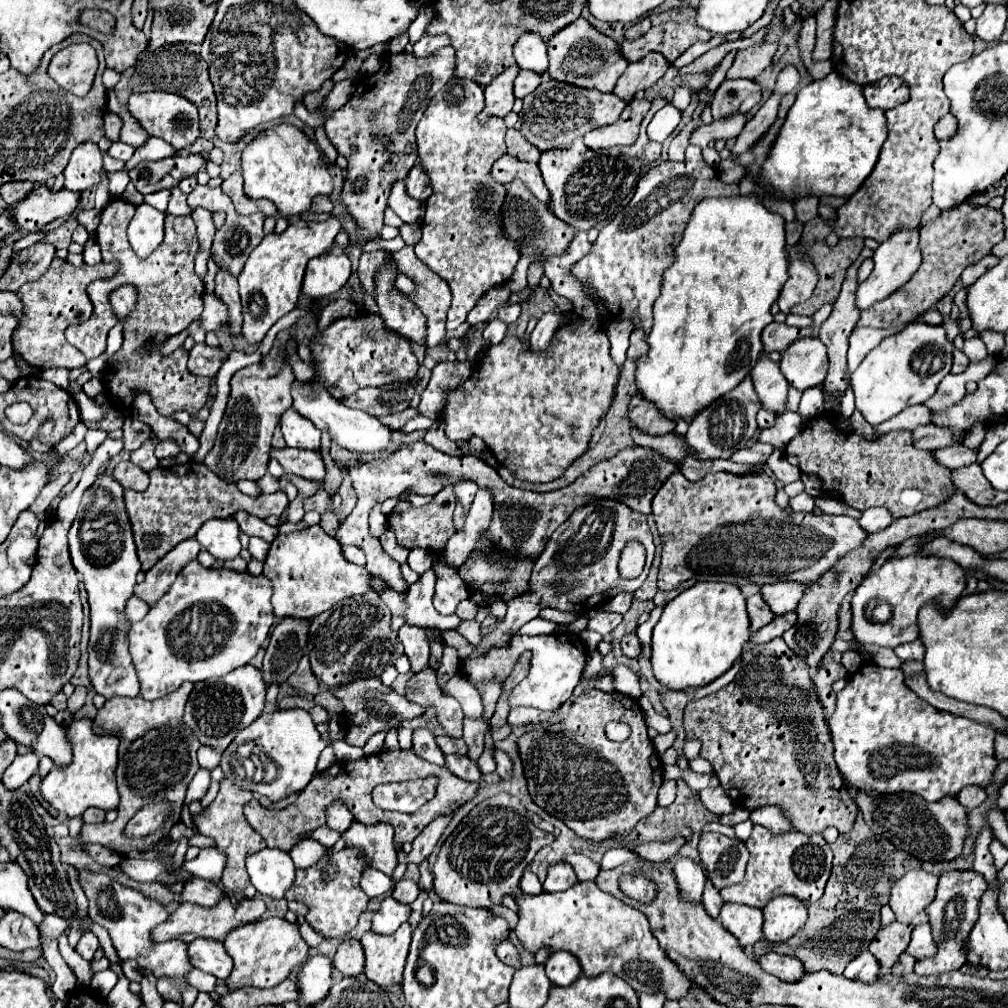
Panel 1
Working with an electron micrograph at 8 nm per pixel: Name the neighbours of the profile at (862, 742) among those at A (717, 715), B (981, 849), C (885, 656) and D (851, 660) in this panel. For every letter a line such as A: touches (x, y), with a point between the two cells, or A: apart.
A: touches (833, 755)
B: apart
C: touches (884, 666)
D: touches (857, 669)

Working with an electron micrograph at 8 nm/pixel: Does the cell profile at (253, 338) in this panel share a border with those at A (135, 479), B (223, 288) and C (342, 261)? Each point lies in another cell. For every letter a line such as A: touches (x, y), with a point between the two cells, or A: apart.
A: apart
B: touches (240, 305)
C: touches (306, 266)

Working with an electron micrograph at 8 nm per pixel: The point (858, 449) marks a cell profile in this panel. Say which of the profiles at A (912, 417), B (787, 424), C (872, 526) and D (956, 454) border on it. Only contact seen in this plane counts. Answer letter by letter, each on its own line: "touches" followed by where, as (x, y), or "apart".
A: touches (895, 430)
B: touches (794, 436)
C: touches (884, 507)
D: touches (939, 463)

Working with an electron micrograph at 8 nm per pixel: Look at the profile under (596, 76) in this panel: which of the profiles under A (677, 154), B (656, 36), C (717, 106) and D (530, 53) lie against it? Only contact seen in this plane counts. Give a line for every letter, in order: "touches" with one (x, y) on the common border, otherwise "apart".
A: apart
B: touches (622, 52)
C: apart
D: touches (547, 57)

